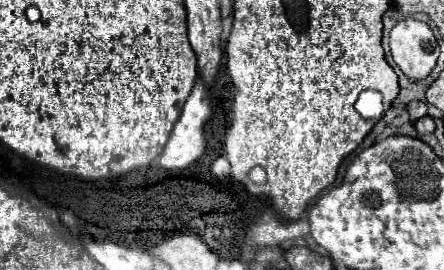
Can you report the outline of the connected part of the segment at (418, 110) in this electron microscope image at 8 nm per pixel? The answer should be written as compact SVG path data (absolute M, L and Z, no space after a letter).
M413 101L408 105L410 122L415 123L416 120L427 114L427 105L423 101Z

